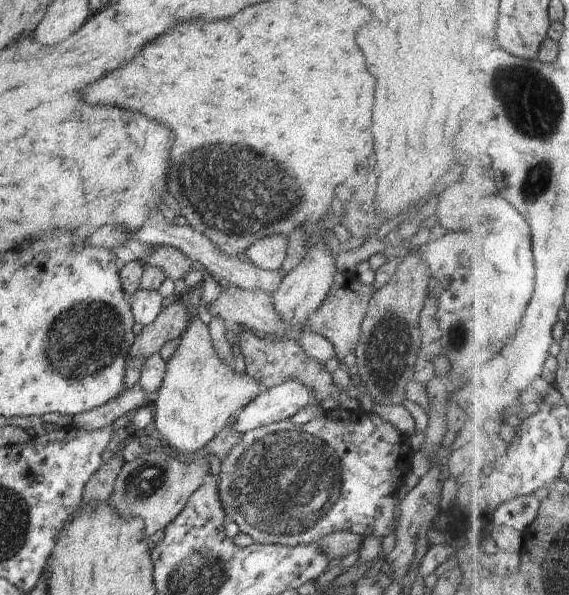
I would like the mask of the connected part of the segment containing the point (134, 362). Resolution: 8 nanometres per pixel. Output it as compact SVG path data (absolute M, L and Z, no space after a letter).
M180 299L167 307L163 307L162 312L160 312L158 318L152 324L143 326L140 334L135 336L127 358L126 374L124 374L125 389L132 388L139 382L140 370L142 370L142 364L144 364L147 358L150 358L152 354L158 353L160 348L166 343L181 337L183 332L187 330L190 319L189 309L185 306L183 300Z

